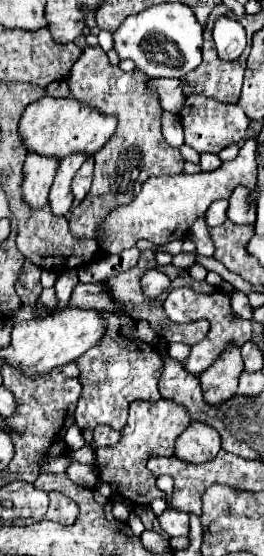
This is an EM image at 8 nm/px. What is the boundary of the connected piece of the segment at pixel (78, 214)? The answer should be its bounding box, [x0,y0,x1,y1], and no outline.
[68,46,184,238]

